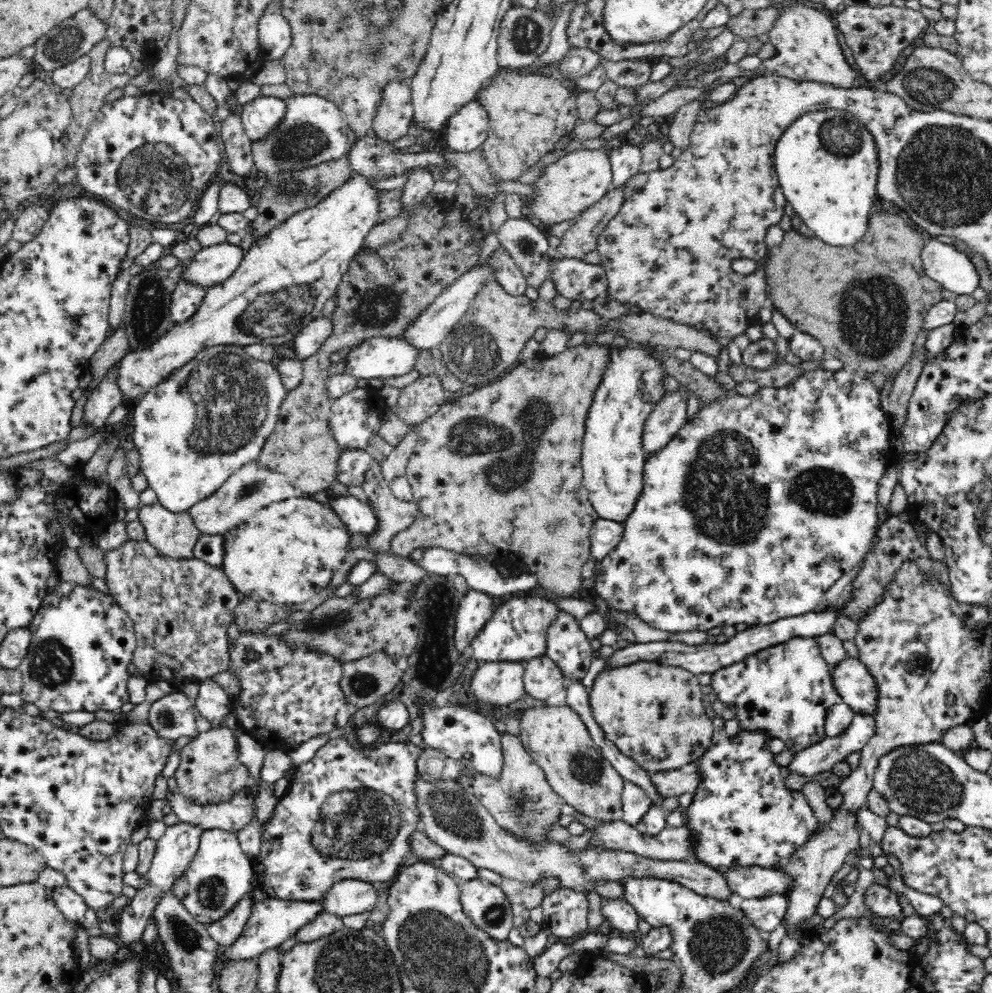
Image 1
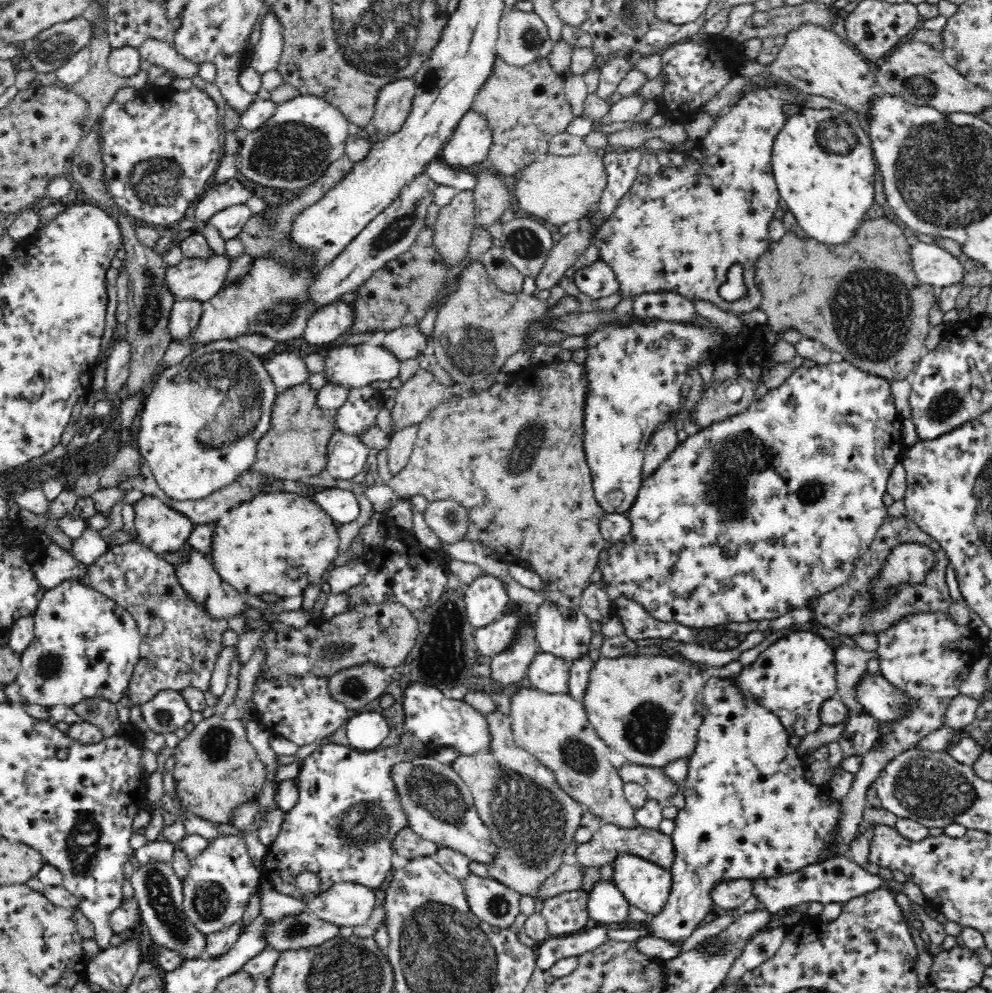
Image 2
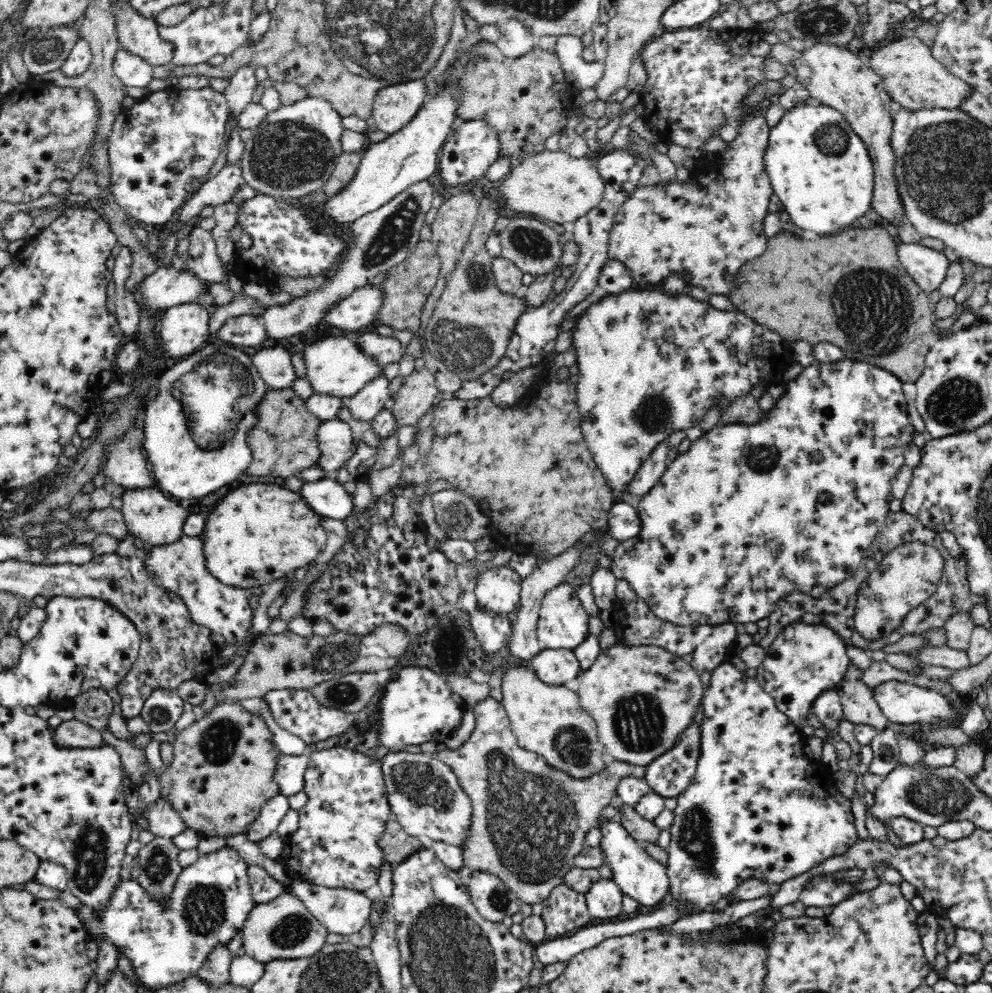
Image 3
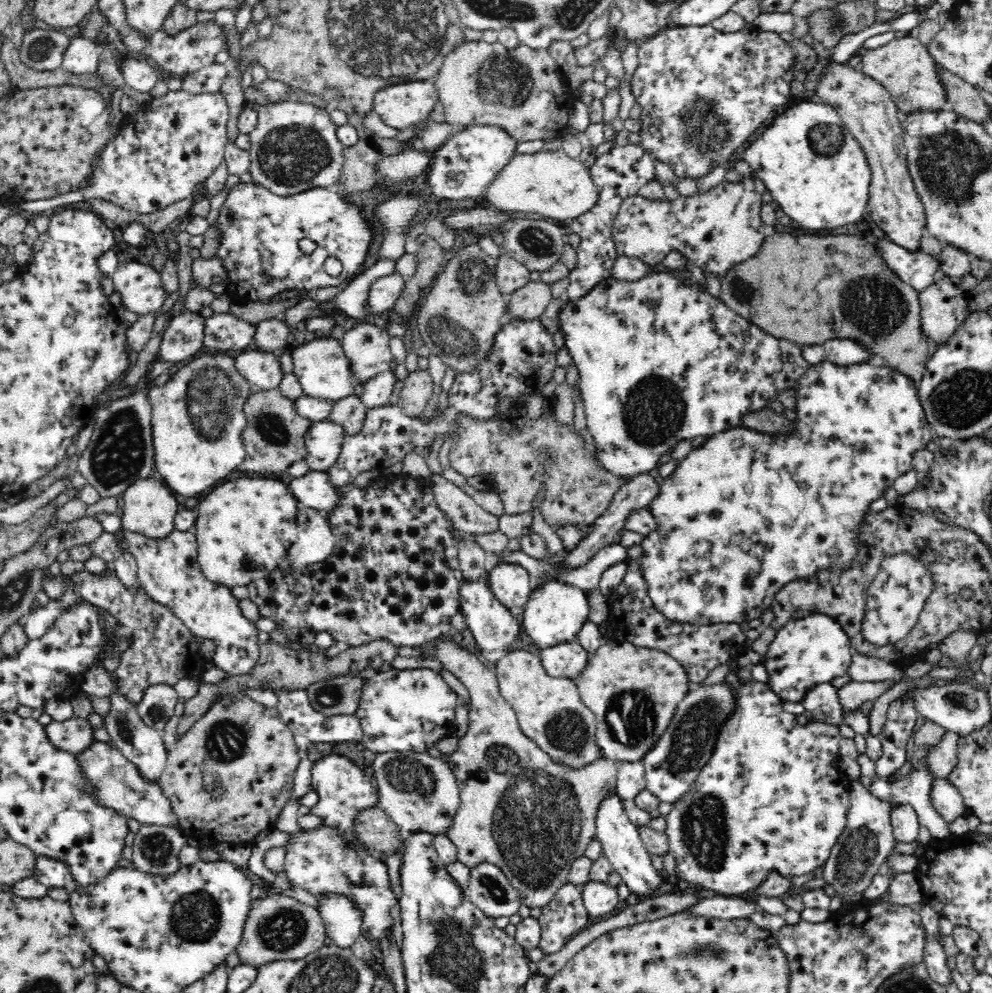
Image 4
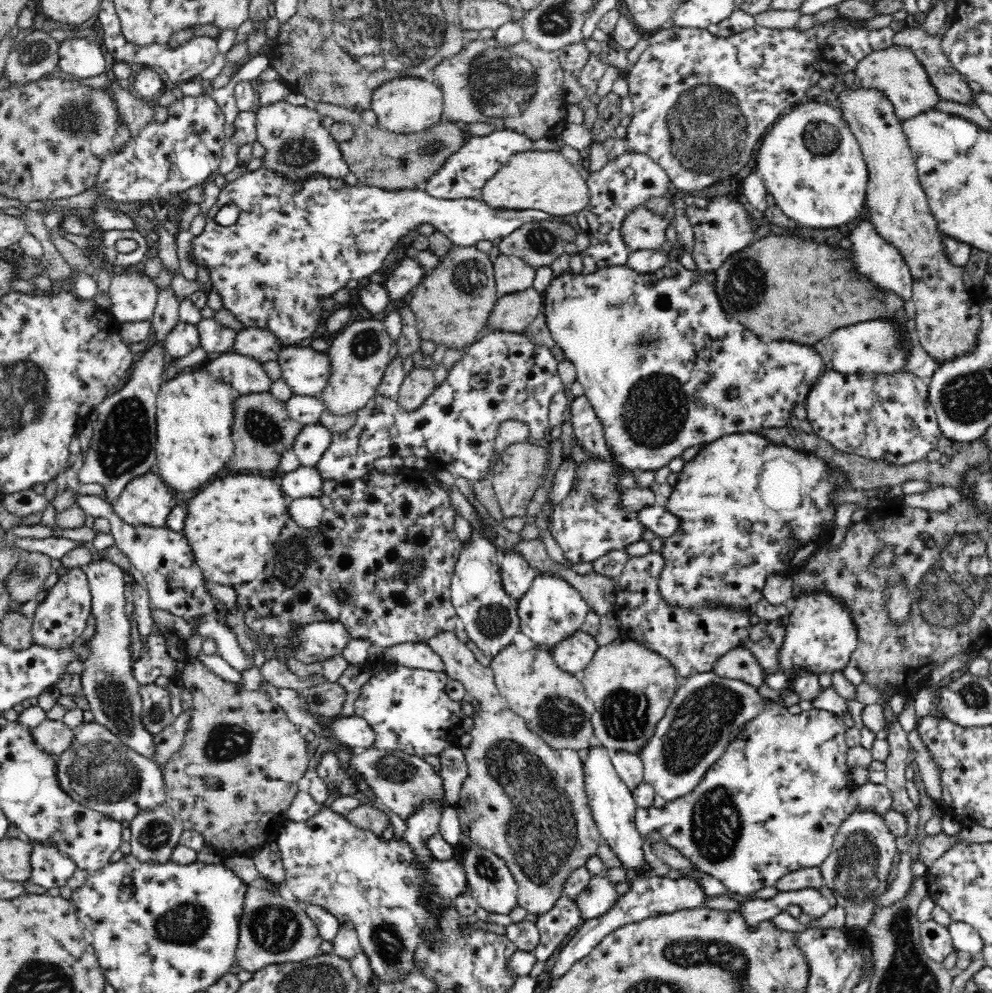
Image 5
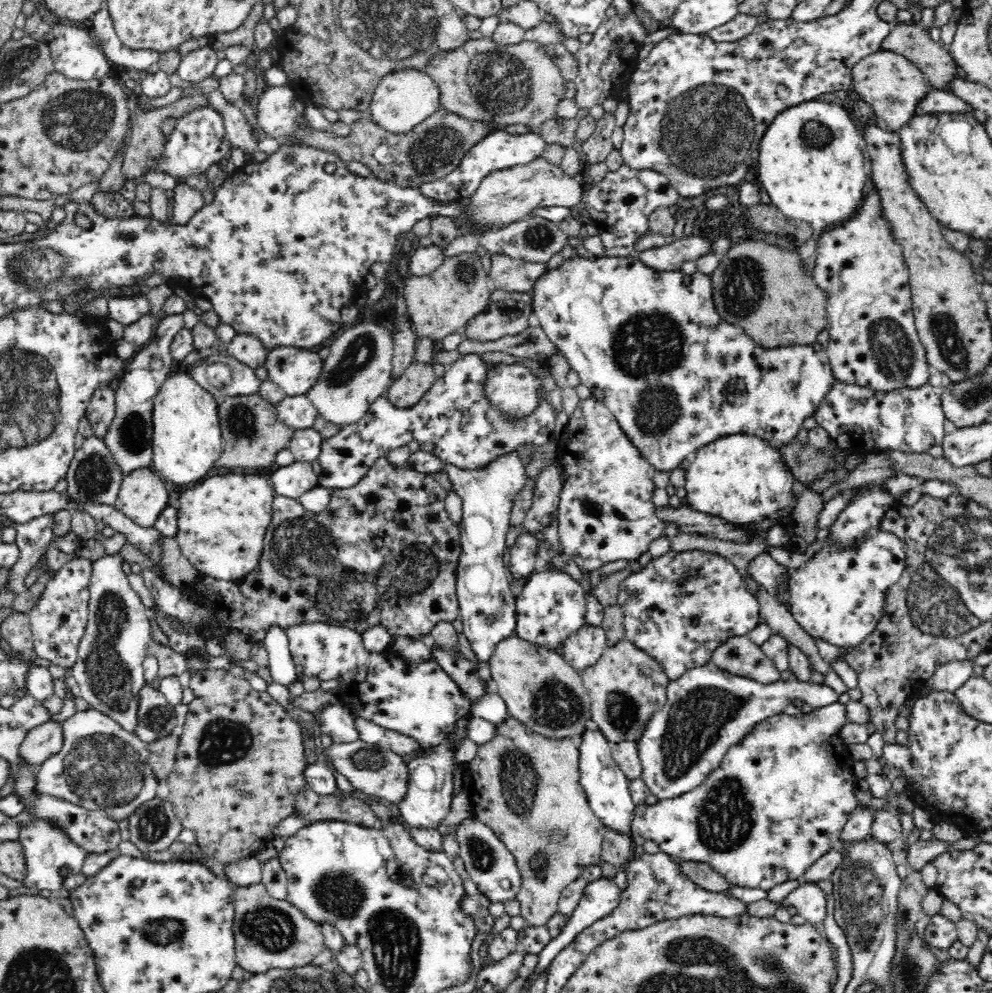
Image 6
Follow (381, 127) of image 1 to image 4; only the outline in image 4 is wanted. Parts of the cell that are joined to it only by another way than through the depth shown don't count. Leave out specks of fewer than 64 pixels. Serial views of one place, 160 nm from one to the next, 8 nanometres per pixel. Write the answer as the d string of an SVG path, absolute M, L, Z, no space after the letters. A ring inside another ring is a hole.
M414 80L380 89L373 98L373 110L393 129L401 130L424 122L438 102L434 81Z

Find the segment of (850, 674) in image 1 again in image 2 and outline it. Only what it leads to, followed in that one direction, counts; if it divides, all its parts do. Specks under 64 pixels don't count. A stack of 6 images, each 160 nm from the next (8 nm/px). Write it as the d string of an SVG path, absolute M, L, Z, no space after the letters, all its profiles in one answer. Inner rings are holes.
M869 672L858 678L854 697L862 704L865 713L882 723L900 718L908 710L908 700L910 700L910 697L906 697L906 693L890 685L881 674Z

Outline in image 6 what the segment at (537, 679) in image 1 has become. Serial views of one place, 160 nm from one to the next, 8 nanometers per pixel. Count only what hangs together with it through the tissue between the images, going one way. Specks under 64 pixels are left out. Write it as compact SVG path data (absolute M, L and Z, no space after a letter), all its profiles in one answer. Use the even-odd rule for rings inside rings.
M586 624L562 643L559 653L568 665L581 672L592 666L606 647L604 629Z

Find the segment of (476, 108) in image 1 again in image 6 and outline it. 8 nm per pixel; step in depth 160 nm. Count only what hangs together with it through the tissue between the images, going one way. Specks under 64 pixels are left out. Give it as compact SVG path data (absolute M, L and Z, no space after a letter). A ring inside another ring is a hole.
M498 129L474 144L468 152L465 152L460 164L450 174L432 182L425 182L419 186L419 189L422 194L434 200L468 200L474 196L483 178L494 171L509 169L510 166L528 164L544 152L545 144L546 142L539 136L538 132L512 136L512 134L506 134L506 132Z

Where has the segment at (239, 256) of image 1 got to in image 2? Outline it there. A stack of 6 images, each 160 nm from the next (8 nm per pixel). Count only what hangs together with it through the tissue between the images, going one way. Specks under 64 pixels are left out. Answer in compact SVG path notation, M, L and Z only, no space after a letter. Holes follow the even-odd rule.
M212 252L206 258L184 257L176 266L167 268L168 288L177 299L195 298L204 302L224 287L233 261L234 256L227 252Z

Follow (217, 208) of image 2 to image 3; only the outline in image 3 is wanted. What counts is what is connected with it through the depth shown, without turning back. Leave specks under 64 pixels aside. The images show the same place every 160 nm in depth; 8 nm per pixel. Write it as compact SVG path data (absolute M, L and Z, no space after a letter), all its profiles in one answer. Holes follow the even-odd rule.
M239 164L225 165L219 172L206 182L198 185L198 188L188 198L180 211L177 222L188 222L194 216L198 216L207 206L215 207L227 202L232 202L236 194L243 186L248 186L242 176Z

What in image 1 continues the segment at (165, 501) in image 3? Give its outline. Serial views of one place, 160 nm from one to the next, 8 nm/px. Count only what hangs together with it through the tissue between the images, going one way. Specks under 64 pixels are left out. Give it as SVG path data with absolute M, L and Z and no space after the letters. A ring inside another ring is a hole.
M155 503L143 506L139 521L144 525L147 541L164 556L191 559L194 546L202 535L191 514L174 513Z

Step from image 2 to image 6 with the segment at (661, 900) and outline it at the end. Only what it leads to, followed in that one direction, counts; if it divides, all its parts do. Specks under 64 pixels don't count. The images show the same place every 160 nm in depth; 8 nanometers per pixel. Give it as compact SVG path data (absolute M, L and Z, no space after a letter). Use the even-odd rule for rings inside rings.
M586 730L580 736L579 773L580 784L586 791L586 798L592 813L597 816L608 830L631 836L631 824L636 814L636 804L631 797L630 781L614 762L610 742L597 730Z

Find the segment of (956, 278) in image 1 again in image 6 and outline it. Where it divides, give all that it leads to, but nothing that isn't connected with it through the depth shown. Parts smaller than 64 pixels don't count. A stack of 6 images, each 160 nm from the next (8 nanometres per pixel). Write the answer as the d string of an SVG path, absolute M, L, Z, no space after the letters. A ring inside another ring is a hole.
M874 189L863 199L858 213L818 234L817 258L813 266L814 282L828 292L827 313L830 341L826 344L831 370L840 382L870 386L874 390L891 392L900 386L922 386L928 383L929 364L926 350L915 327L909 269L902 246L892 237L892 229L882 215L880 195Z

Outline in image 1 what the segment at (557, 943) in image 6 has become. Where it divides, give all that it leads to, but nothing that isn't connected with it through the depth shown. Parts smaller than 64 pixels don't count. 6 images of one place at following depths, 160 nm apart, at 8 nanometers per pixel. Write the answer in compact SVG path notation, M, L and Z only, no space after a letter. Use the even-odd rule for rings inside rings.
M603 899L602 910L605 924L614 934L634 933L642 920L638 911L625 899Z

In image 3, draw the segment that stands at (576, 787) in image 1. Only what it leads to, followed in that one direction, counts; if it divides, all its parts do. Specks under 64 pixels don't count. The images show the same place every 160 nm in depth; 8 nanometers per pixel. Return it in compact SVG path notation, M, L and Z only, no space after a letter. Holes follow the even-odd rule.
M527 665L508 669L501 687L501 704L506 709L518 745L544 757L546 764L576 780L589 779L607 767L602 759L605 746L599 741L596 721L582 708L579 696L569 685L547 685ZM617 791L610 794L610 803L619 810L621 815L619 821L622 827L640 844L656 843L659 838L659 829L653 824L638 815L635 807L619 801Z

